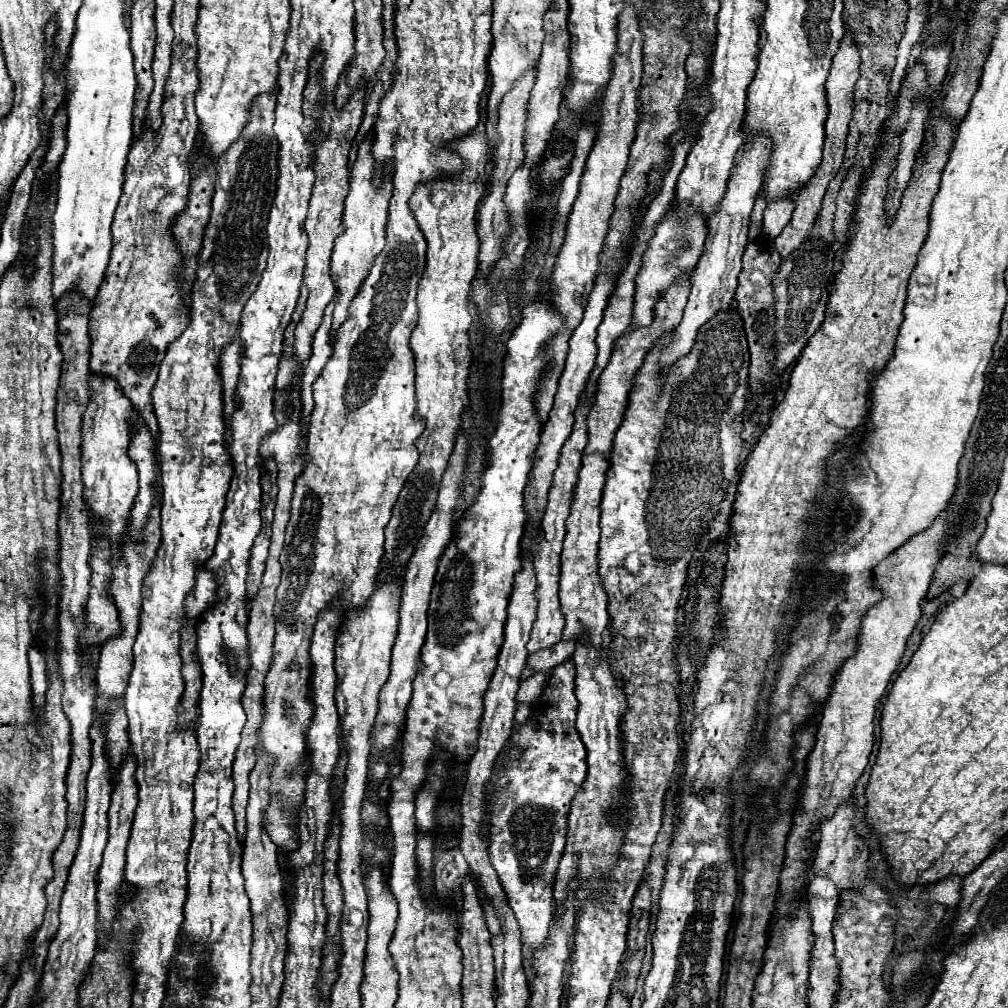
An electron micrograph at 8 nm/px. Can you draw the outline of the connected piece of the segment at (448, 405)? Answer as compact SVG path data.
M481 101L481 125L457 145L457 153L467 161L465 177L457 177L457 181L437 181L437 185L419 185L409 199L409 207L429 241L429 257L425 277L421 277L417 291L419 321L411 335L411 349L417 365L417 409L419 417L425 419L425 431L417 439L421 457L411 477L405 481L393 507L391 521L385 527L385 555L389 555L389 551L397 553L405 563L431 517L441 475L449 461L449 453L453 451L453 437L457 435L457 425L461 425L461 409L469 403L467 379L473 359L467 333L471 327L469 297L479 255L475 215L477 203L485 193L489 159L489 145L485 145L485 101Z

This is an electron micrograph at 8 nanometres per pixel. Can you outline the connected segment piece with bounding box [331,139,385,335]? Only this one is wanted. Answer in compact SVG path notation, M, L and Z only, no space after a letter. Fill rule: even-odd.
M365 139L359 147L359 155L351 173L351 187L345 199L345 213L343 213L343 233L335 239L333 255L331 255L331 273L333 281L339 291L339 299L333 311L333 327L331 335L337 331L337 325L345 321L349 301L357 293L357 285L361 285L361 277L365 277L365 269L369 269L369 261L383 249L385 245L385 197L377 193L373 197L373 185L369 185L369 177L373 173L373 155L371 155L371 139Z

